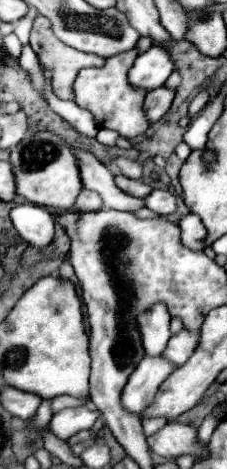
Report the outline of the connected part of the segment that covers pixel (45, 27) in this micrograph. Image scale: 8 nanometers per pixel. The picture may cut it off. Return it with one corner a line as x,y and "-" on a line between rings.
43,16
35,18
31,30
31,48
39,56
41,64
53,70
52,87
55,95
62,100
73,101
72,85
77,73
89,66
103,66
103,58
79,52
59,38
55,38
51,30
51,22

